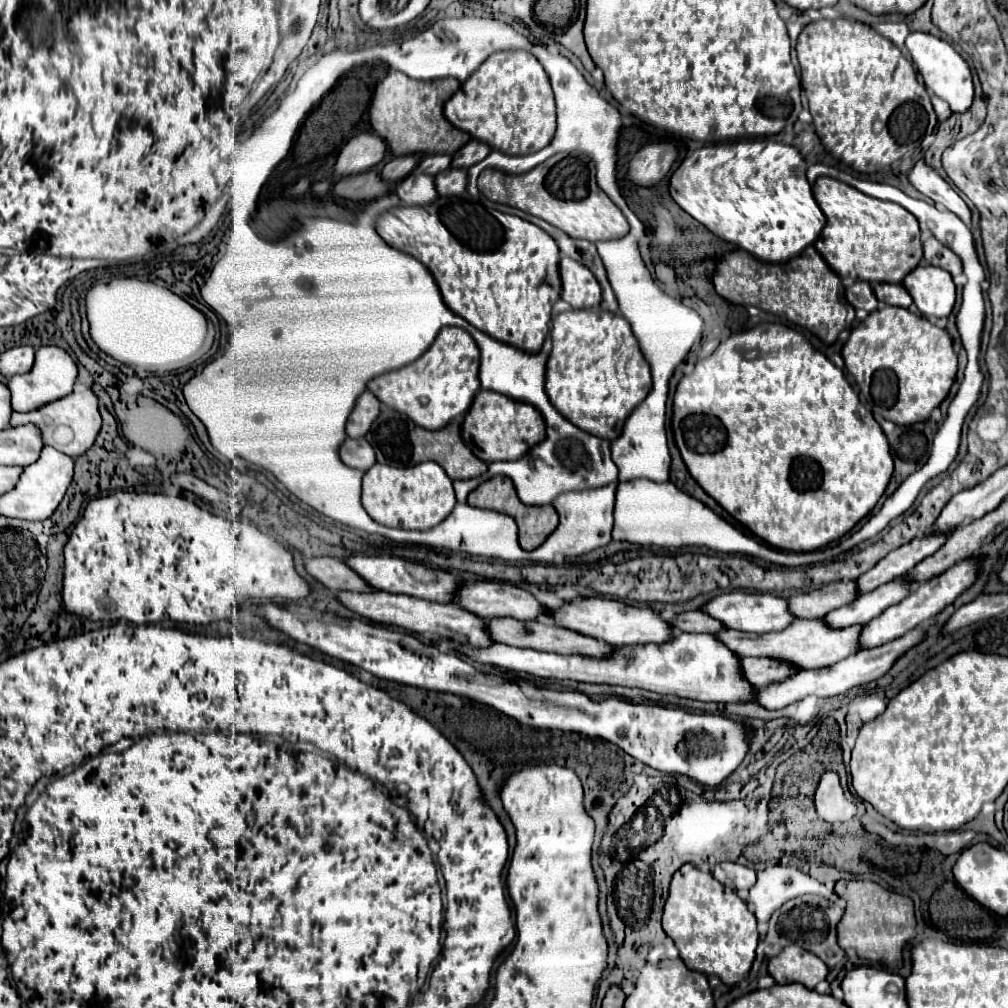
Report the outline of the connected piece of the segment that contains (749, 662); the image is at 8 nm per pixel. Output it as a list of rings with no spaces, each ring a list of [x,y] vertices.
[[[744,657],[740,659],[740,663],[742,663],[742,673],[746,681],[756,689],[766,687],[772,681],[780,681],[796,673],[794,667],[786,663],[778,663],[774,659],[766,659],[766,657]]]

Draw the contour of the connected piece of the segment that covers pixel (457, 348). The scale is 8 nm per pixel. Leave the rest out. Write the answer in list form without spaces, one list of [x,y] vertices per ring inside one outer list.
[[[444,327],[434,343],[428,347],[428,351],[424,355],[420,355],[414,363],[396,369],[396,371],[388,371],[384,375],[378,375],[374,379],[370,379],[368,383],[368,391],[376,395],[376,399],[392,409],[396,409],[398,413],[404,413],[408,419],[412,419],[414,423],[418,423],[420,427],[426,429],[442,429],[444,425],[448,425],[456,415],[464,415],[470,405],[474,395],[480,389],[480,379],[478,379],[478,367],[480,367],[480,351],[474,343],[474,339],[460,327]]]

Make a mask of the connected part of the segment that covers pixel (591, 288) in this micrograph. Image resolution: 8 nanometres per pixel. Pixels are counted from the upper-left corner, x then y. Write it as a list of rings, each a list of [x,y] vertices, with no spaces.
[[[564,257],[560,259],[558,273],[562,281],[560,297],[566,303],[570,303],[574,309],[588,309],[588,307],[600,305],[600,299],[602,299],[600,285],[594,279],[594,275],[590,275],[590,271],[582,267],[582,263],[574,263],[574,259]]]

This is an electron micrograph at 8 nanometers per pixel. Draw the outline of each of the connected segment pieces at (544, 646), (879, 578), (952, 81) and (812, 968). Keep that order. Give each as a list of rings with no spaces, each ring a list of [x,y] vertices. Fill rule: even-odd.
[[[548,617],[530,621],[530,623],[522,623],[518,619],[488,619],[486,631],[490,631],[490,639],[494,639],[494,643],[504,643],[504,645],[514,645],[514,647],[530,647],[536,651],[550,651],[550,653],[562,653],[562,655],[578,653],[578,655],[602,659],[610,653],[614,653],[614,649],[616,649],[616,647],[606,645],[604,641],[580,635],[580,633],[564,629],[564,627],[556,627]]]
[[[930,535],[930,537],[916,537],[912,543],[890,551],[882,561],[876,563],[870,571],[856,579],[858,595],[874,591],[876,587],[894,581],[896,577],[904,575],[912,567],[916,567],[922,559],[936,553],[946,543],[946,535]]]
[[[914,31],[906,37],[906,47],[912,55],[912,61],[918,67],[918,73],[924,77],[924,85],[938,95],[940,99],[944,99],[950,109],[954,113],[964,113],[970,109],[972,99],[974,99],[974,87],[972,87],[972,73],[968,63],[954,51],[954,47],[950,43],[946,43],[944,39],[938,39],[930,33],[922,33],[922,31]]]
[[[790,945],[784,947],[776,957],[768,961],[768,973],[776,983],[802,983],[808,989],[814,989],[828,975],[828,967],[814,953]]]

